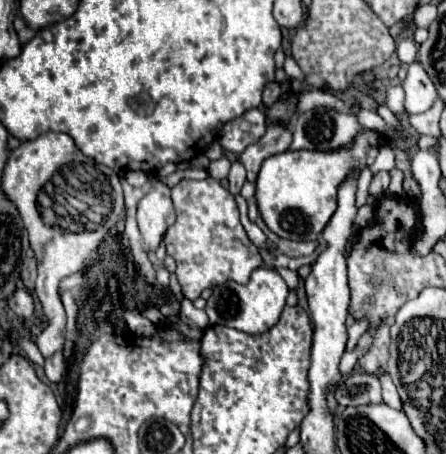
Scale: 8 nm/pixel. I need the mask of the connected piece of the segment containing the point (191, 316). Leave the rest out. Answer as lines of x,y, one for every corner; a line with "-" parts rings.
188,298
182,300
182,314
180,314
180,318
182,318
188,326
198,326
198,328
202,328
202,326
210,326
206,312
194,308
194,304
192,304

